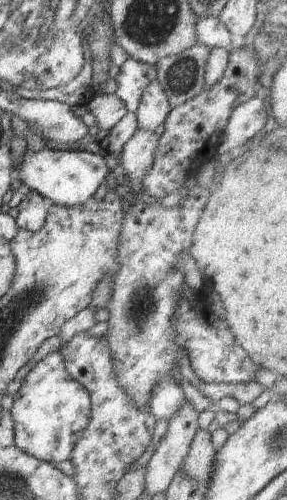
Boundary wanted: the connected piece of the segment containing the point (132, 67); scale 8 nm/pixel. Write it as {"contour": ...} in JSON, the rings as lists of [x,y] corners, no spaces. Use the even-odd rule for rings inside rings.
{"contour":[[[128,59],[116,75],[116,97],[126,103],[126,110],[135,113],[140,105],[144,89],[157,80],[156,67],[134,59]]]}

